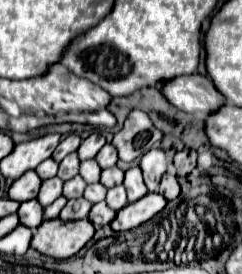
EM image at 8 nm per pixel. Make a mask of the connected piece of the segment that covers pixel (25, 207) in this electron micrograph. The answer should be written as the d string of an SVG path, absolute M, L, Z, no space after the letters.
M27 200L21 204L21 208L17 210L19 220L23 226L29 226L31 230L39 228L43 222L43 206L37 200Z

